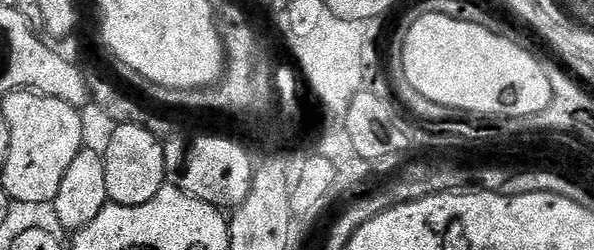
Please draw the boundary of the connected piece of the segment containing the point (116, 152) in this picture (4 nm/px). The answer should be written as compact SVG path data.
M118 124L112 129L109 145L103 148L105 169L107 170L107 194L112 203L119 206L143 206L143 202L151 202L161 188L166 187L165 180L165 148L162 141L155 134L143 130L143 126L134 124Z

